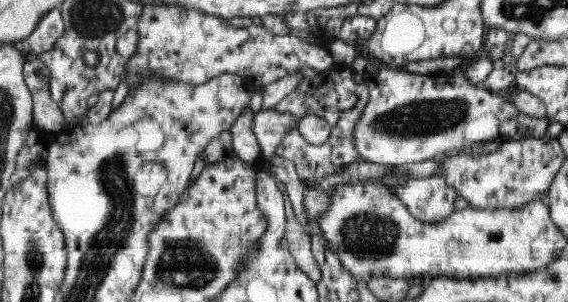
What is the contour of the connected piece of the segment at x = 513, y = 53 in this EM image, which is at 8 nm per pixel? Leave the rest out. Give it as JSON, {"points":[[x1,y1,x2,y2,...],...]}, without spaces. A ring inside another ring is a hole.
{"points":[[489,28,485,36,485,51,493,59,493,70,484,80,485,86,500,87,516,79,516,60,529,44,531,37,523,33,512,33,505,29]]}

